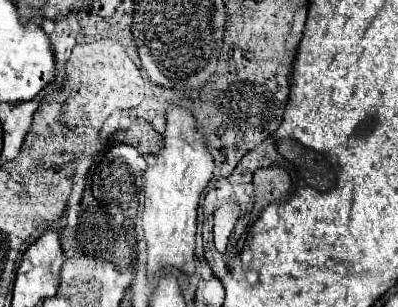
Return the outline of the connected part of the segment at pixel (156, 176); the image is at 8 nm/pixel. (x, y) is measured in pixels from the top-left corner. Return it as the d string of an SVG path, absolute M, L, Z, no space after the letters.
M183 108L167 112L165 146L157 154L155 166L145 170L143 238L147 244L147 264L169 264L187 276L195 272L195 232L199 196L213 176L213 158L207 154L203 136L195 128L195 118Z

